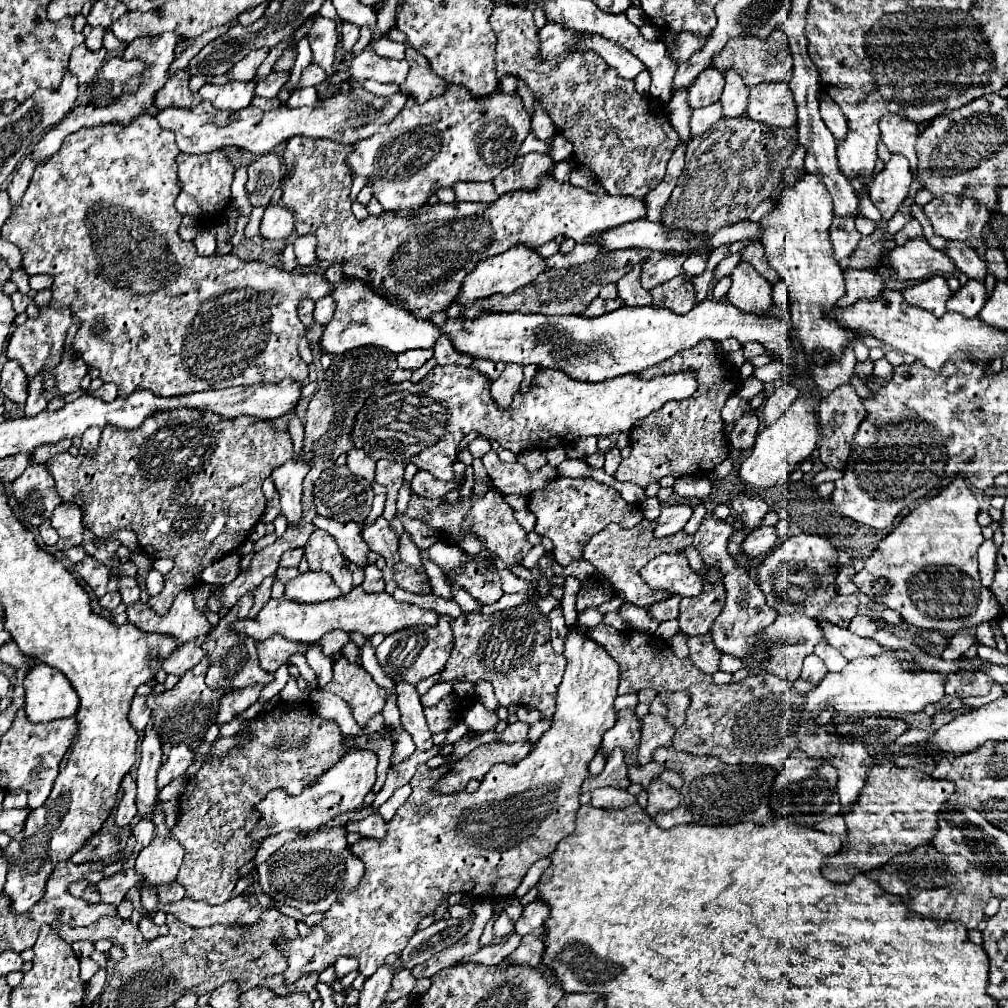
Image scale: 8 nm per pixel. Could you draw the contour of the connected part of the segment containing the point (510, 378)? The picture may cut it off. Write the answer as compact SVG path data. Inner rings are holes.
M507 365L505 371L491 383L491 397L499 409L509 409L515 393L519 391L519 383L523 381L521 365Z

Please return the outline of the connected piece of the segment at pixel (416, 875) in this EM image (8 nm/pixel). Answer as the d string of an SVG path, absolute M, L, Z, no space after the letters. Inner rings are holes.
M573 629L567 635L563 655L567 659L567 669L557 691L557 711L551 727L539 737L525 759L517 761L515 765L495 765L475 793L461 791L451 795L435 795L433 791L433 785L451 770L450 766L431 769L421 763L417 767L417 773L409 783L413 793L387 825L387 835L383 839L361 839L351 847L351 851L365 863L365 879L357 885L357 889L335 901L325 913L325 919L313 925L307 937L279 941L279 947L289 961L285 973L287 983L297 981L305 971L319 973L321 969L333 965L339 955L357 959L359 973L369 977L377 967L383 965L387 955L399 955L405 949L407 941L417 929L417 923L433 913L447 895L461 893L465 897L505 899L515 893L525 873L537 859L551 855L557 849L557 843L567 833L573 833L581 795L579 787L589 775L587 765L599 751L603 733L617 721L613 701L617 697L619 665L615 665L603 647L585 639L583 629Z

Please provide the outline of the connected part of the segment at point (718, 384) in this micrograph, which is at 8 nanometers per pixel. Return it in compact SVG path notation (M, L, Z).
M701 341L697 347L679 351L671 359L661 361L659 365L653 365L639 373L643 379L651 379L653 375L663 375L679 369L695 369L697 371L697 383L699 389L693 397L685 401L669 401L659 411L647 415L643 421L637 421L631 427L629 441L631 441L631 455L621 461L615 477L617 481L631 481L639 487L647 487L649 483L657 483L661 477L705 477L709 475L727 455L729 445L723 433L723 419L721 409L731 393L737 391L741 385L741 377L738 369L731 363L723 361L723 367L719 359L715 357L715 347L711 341Z

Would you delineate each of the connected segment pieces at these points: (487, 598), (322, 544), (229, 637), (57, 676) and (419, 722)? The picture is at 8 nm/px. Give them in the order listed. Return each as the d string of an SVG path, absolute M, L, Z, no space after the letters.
M485 559L467 565L461 575L453 577L453 581L461 589L465 589L471 597L475 597L479 603L483 605L497 603L503 597L499 575L493 571L477 571L477 569L487 569Z
M315 531L307 545L305 545L305 557L309 561L311 571L325 571L333 577L335 585L343 591L349 593L353 589L351 583L351 571L345 565L345 557L341 555L337 541L323 531Z
M245 593L237 605L233 609L229 609L229 613L225 617L219 619L219 623L211 629L211 633L207 635L205 643L203 643L203 651L209 657L209 669L207 669L207 687L215 689L215 691L233 691L233 689L243 689L243 687L251 687L251 685L269 685L273 681L273 673L267 673L261 669L259 659L257 659L257 651L255 651L255 641L251 641L251 637L235 637L235 633L227 633L227 625L231 625L231 621L237 621L239 617L247 617L247 613L253 607L253 593Z
M39 663L29 669L23 679L25 687L25 713L33 723L73 717L79 705L79 697L67 677L45 665Z
M397 683L395 693L397 693L397 705L399 705L399 711L401 711L403 729L413 737L413 743L419 751L431 749L433 747L431 731L425 723L423 707L421 707L421 701L419 701L419 695L417 695L415 687Z

